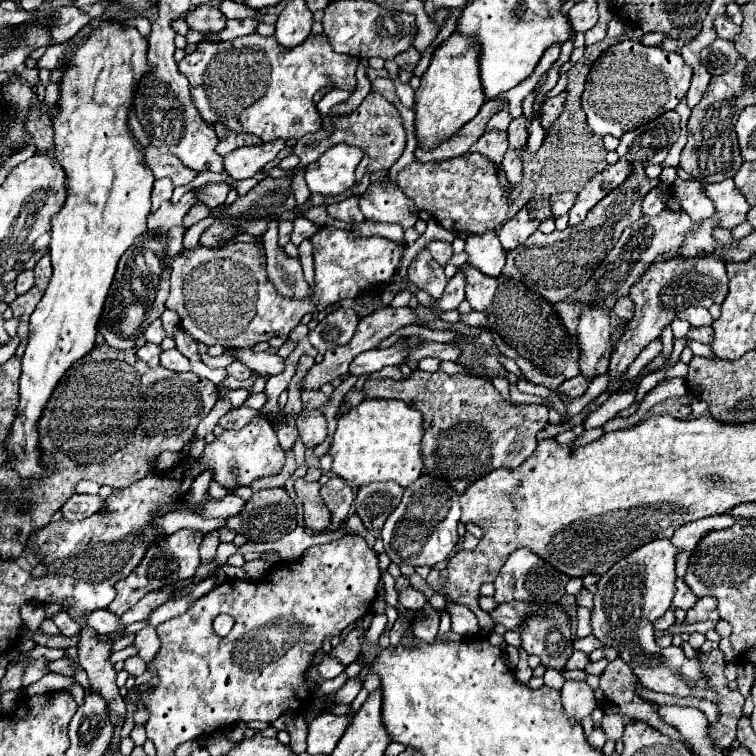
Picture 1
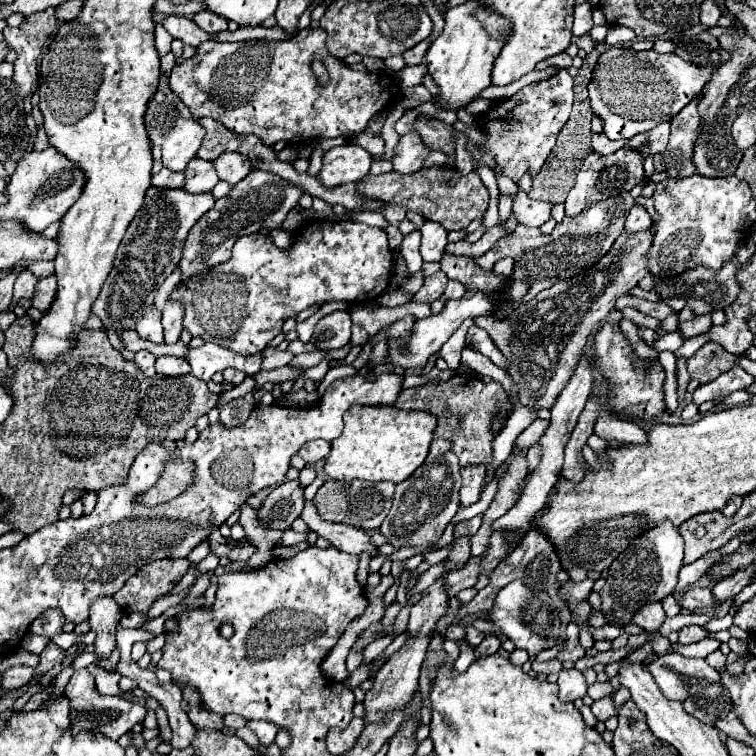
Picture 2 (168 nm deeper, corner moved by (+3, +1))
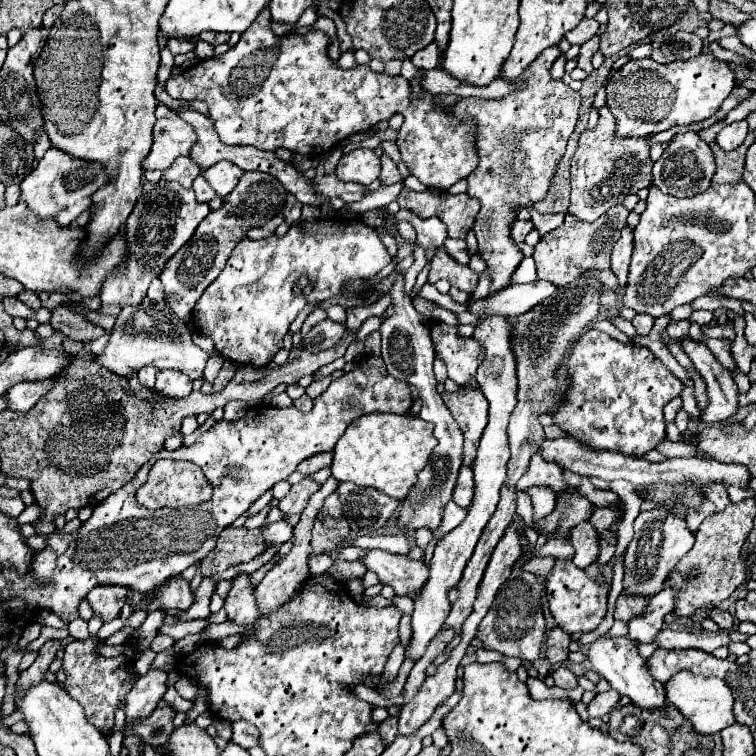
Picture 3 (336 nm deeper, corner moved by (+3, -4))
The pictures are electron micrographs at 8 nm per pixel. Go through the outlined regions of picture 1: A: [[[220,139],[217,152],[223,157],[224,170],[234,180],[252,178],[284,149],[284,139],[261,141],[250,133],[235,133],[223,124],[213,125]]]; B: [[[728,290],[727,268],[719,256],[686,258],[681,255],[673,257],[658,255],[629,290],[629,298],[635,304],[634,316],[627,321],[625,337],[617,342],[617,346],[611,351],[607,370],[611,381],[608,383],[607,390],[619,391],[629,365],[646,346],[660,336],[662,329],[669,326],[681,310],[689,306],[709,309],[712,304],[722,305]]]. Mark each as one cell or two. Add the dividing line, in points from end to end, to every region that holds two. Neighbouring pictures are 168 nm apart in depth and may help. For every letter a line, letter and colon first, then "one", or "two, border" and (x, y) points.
A: two, border (260, 142), (238, 147), (229, 151), (223, 157)
B: one

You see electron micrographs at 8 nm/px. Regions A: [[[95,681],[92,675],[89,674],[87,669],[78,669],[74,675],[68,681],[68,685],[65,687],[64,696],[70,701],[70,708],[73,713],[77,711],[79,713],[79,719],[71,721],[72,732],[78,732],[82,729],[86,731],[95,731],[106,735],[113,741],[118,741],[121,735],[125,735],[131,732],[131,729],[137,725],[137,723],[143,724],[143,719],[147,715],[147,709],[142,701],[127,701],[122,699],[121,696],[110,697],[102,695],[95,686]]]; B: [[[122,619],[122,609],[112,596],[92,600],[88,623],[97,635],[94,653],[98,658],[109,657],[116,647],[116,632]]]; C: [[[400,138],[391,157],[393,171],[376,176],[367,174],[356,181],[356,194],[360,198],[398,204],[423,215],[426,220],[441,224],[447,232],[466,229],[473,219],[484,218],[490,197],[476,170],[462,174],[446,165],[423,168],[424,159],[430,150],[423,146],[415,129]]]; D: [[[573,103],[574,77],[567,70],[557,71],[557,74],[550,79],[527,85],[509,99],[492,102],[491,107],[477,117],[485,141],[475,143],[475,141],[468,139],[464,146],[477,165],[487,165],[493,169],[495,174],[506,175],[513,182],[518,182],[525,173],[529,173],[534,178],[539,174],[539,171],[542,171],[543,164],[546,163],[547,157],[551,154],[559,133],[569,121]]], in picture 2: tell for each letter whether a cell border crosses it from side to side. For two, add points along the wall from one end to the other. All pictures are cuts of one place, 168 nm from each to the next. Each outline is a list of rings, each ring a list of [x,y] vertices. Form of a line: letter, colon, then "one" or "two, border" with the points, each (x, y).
A: one
B: one
C: two, border (422, 168), (409, 174), (401, 174), (393, 170)
D: one

